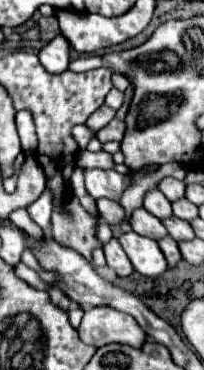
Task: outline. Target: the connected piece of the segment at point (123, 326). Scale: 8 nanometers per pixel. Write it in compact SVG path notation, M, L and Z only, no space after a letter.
M92 307L84 313L78 335L86 345L104 347L108 343L126 343L140 347L146 341L142 327L122 311L112 307Z

